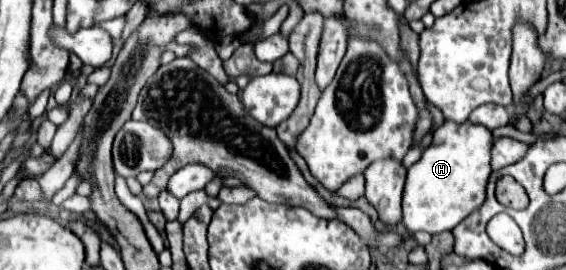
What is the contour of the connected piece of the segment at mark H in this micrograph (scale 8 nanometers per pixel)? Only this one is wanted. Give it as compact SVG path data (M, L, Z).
M445 121L435 133L423 157L409 167L403 191L403 227L409 233L427 231L431 235L455 229L485 199L485 185L491 175L489 149L493 135L469 121Z

